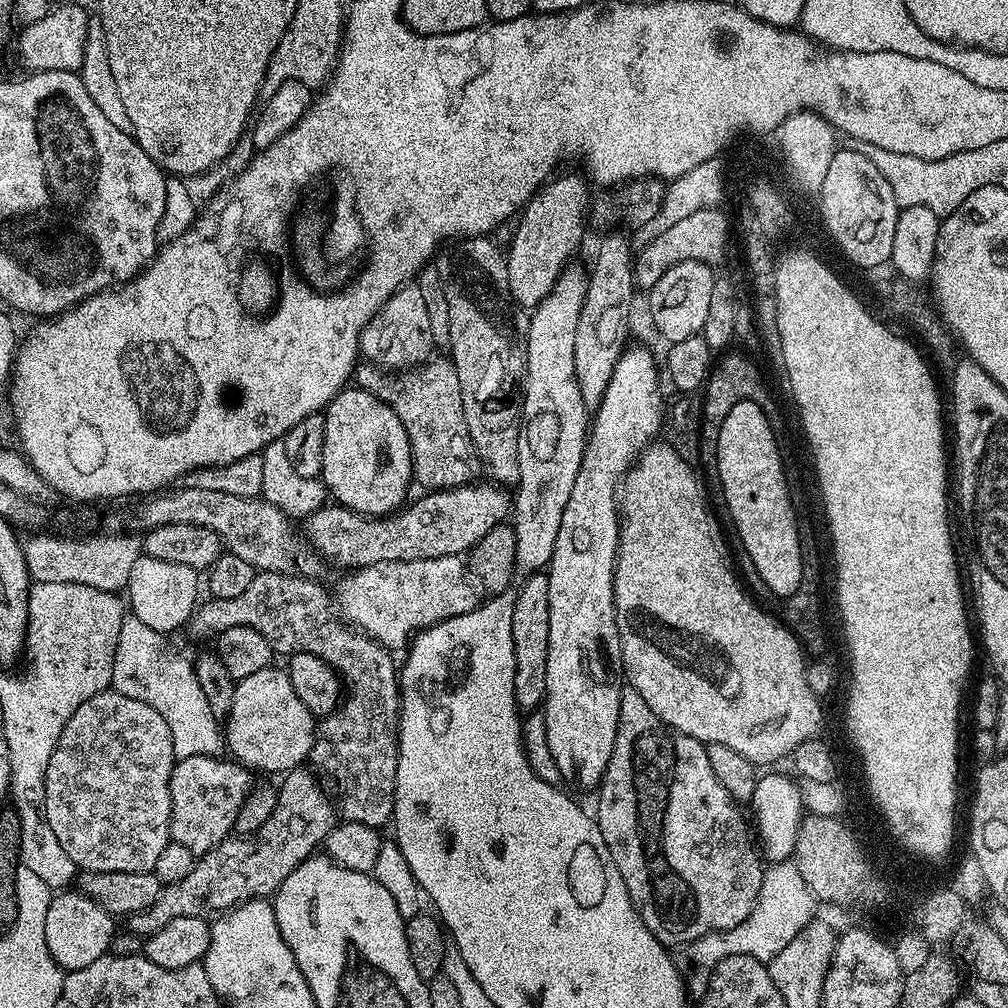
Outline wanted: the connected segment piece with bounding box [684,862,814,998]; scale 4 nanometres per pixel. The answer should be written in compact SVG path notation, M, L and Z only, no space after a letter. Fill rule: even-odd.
M772 862L765 867L760 896L752 912L738 926L734 926L725 932L711 932L701 940L687 945L684 960L692 964L692 980L687 981L686 988L693 997L703 997L708 991L708 979L712 968L722 962L722 958L734 954L746 954L765 962L773 960L786 946L808 925L814 918L812 912L814 897L806 886L799 867L792 862ZM696 995L696 996L695 996Z

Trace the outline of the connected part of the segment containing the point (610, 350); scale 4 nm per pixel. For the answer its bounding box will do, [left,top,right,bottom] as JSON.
[574,236,634,410]

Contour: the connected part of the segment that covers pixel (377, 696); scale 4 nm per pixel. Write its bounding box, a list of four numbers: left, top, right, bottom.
[186,571,400,805]

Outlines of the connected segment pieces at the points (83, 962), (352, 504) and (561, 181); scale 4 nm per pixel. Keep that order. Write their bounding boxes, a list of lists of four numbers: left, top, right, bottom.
[[46,890,118,972],[320,386,413,518],[506,175,590,306]]

